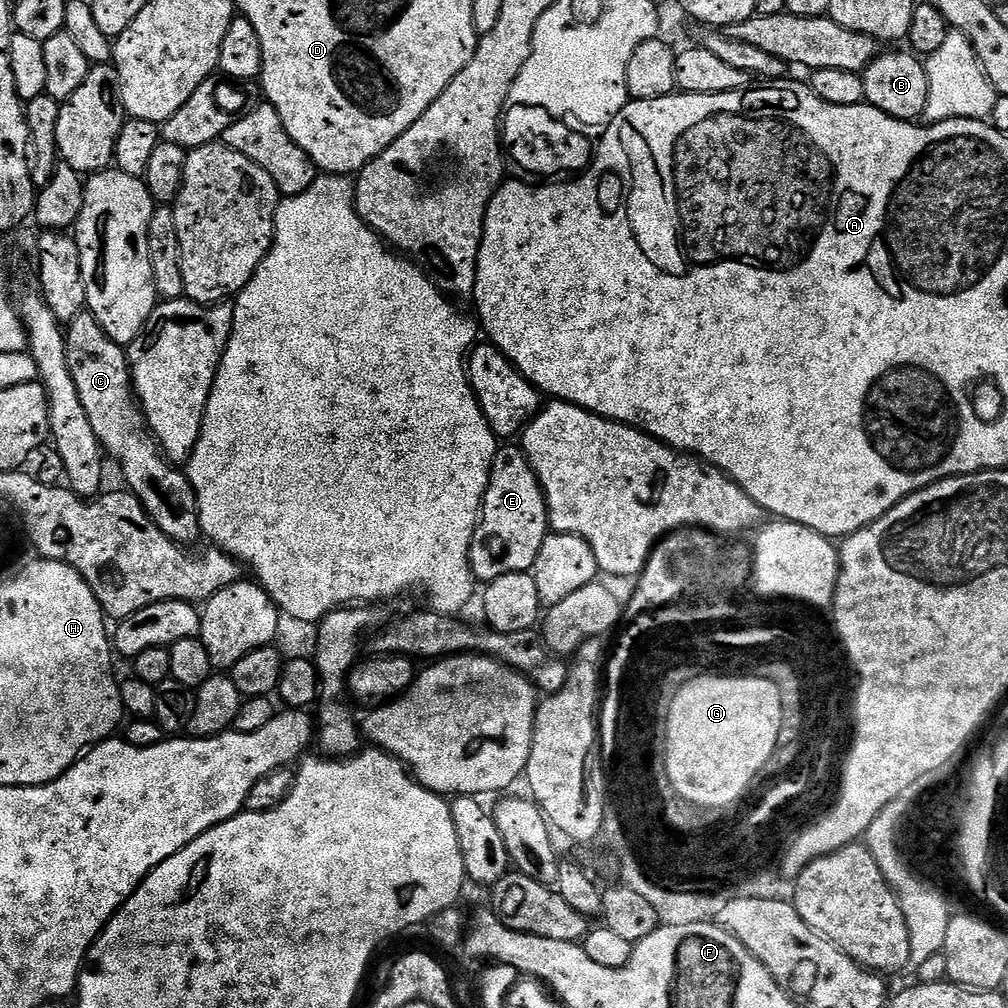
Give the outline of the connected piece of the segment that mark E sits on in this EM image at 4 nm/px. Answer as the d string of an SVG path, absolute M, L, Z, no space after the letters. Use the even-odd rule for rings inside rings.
M497 447L480 523L468 555L473 577L487 582L502 578L502 574L531 572L538 550L542 550L542 542L549 535L548 504L544 501L544 491L540 489L540 479L524 456L523 447Z

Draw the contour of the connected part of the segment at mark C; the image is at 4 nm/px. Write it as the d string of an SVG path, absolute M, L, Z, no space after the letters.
M85 310L82 314L78 314L78 318L74 318L66 325L66 339L64 341L66 346L66 362L70 366L70 374L74 378L74 386L78 386L78 398L82 398L82 406L86 410L86 414L90 418L90 426L94 430L94 434L98 434L101 446L104 447L105 453L109 457L112 456L120 463L120 468L124 471L124 480L127 491L132 492L138 498L138 502L142 502L142 506L146 510L146 514L150 514L150 518L154 522L154 526L158 526L158 530L162 530L162 534L166 534L166 538L170 538L181 546L193 546L199 540L202 540L204 531L200 525L200 511L196 505L196 495L192 489L192 484L188 481L187 471L181 470L177 465L171 463L167 456L160 451L160 445L156 442L156 437L152 434L152 429L148 427L148 421L144 419L144 413L140 411L140 405L136 399L135 392L132 391L132 367L128 364L128 353L118 342L114 342L110 338L110 334L106 334L106 330L102 330L102 326L98 322L98 318L94 318L91 312Z

